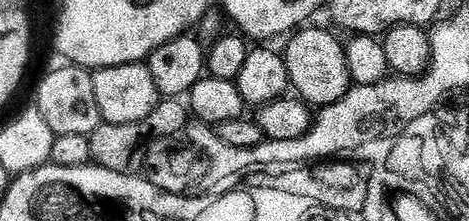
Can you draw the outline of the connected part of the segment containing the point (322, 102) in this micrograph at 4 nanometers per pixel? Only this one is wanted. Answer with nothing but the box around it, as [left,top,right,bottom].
[283,28,351,108]

